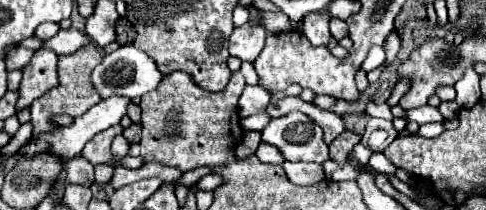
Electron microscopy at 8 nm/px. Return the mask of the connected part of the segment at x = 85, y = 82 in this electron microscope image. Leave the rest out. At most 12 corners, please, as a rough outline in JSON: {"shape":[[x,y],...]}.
{"shape":[[97,45],[59,55],[59,85],[31,103],[33,139],[99,103],[91,71]]}

